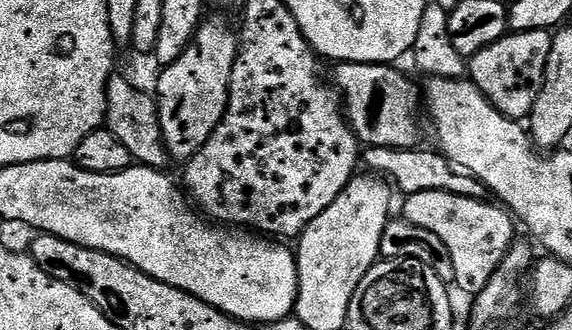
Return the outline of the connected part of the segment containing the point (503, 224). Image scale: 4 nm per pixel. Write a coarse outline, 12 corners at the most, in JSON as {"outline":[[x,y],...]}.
{"outline":[[414,193],[402,217],[454,261],[455,290],[490,285],[517,238],[499,202]]}

